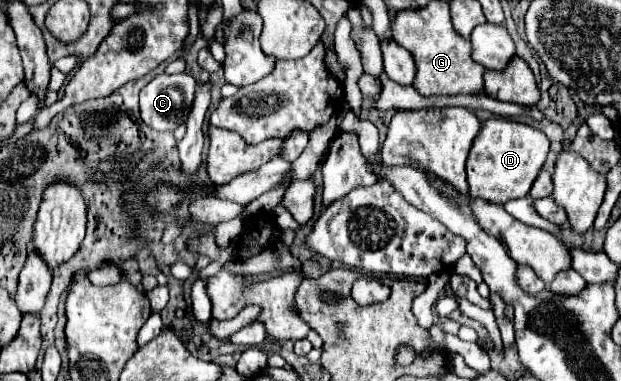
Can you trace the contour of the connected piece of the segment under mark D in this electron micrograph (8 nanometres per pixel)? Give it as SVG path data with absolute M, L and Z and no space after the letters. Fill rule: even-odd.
M502 117L488 119L480 129L478 139L474 139L468 155L468 193L496 205L502 205L510 199L526 197L548 157L548 145L548 137L532 125L516 123Z

